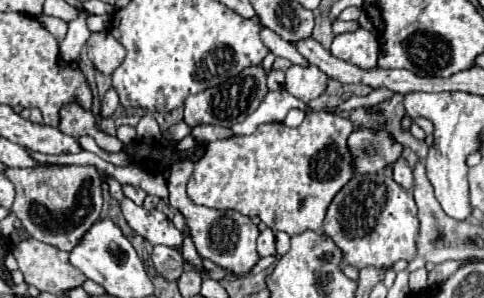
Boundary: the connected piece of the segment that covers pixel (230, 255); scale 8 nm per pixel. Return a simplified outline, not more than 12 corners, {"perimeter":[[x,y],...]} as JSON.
{"perimeter":[[193,162],[171,166],[169,204],[185,216],[201,258],[247,274],[259,228],[235,210],[193,204]]}

